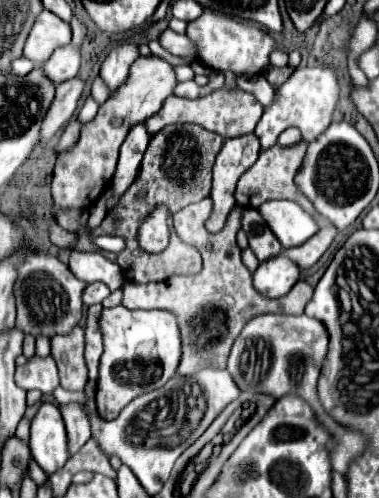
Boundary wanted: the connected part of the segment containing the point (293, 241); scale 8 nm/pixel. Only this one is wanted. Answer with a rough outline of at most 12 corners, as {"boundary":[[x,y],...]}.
{"boundary":[[270,200],[258,208],[282,248],[304,244],[318,222],[300,204]]}

